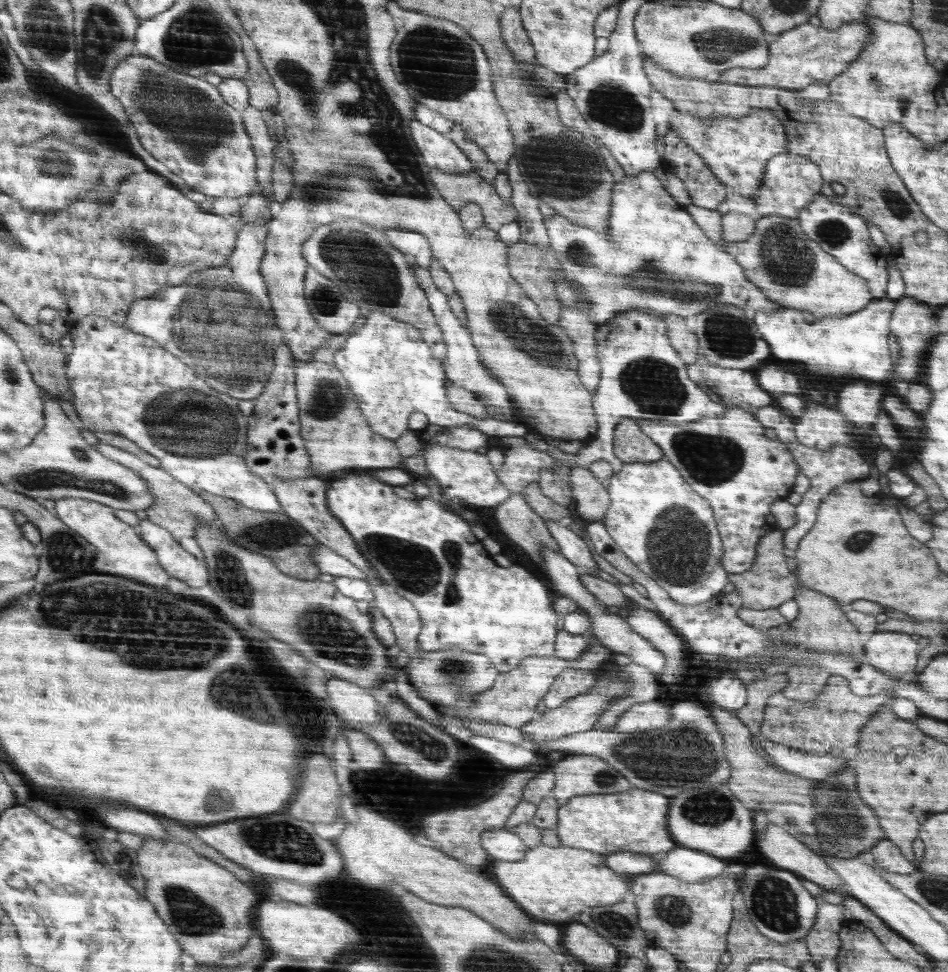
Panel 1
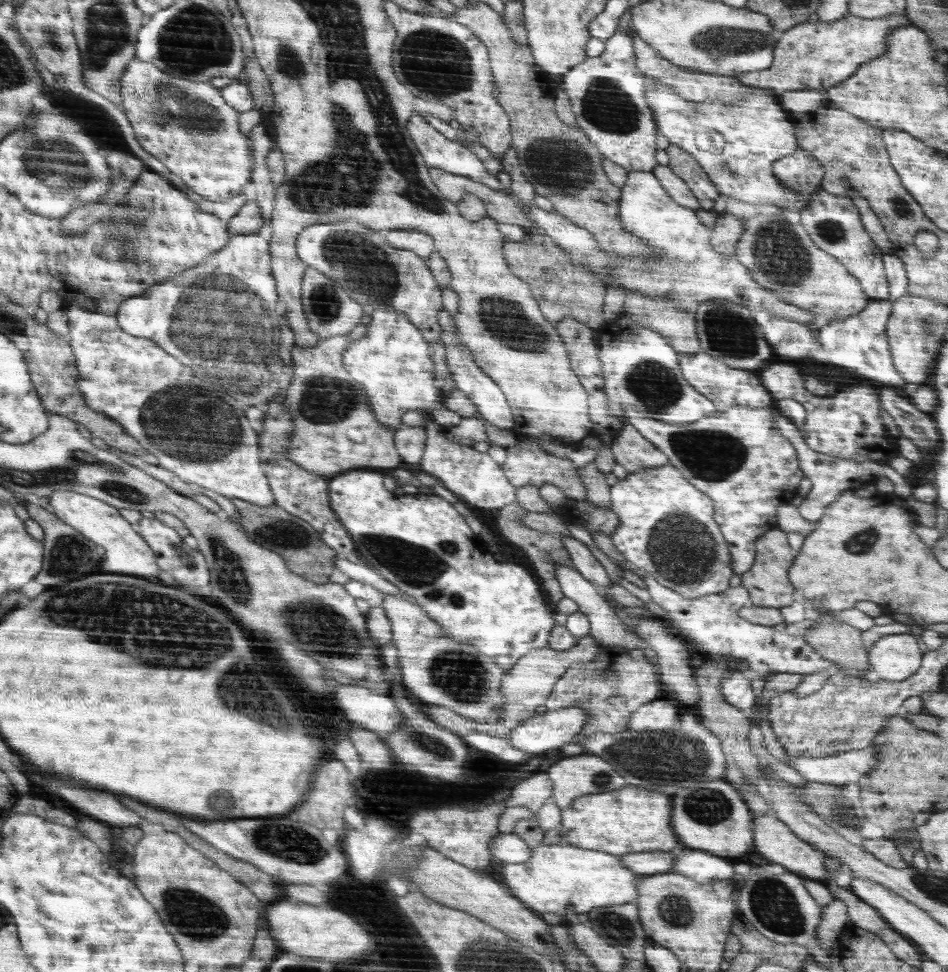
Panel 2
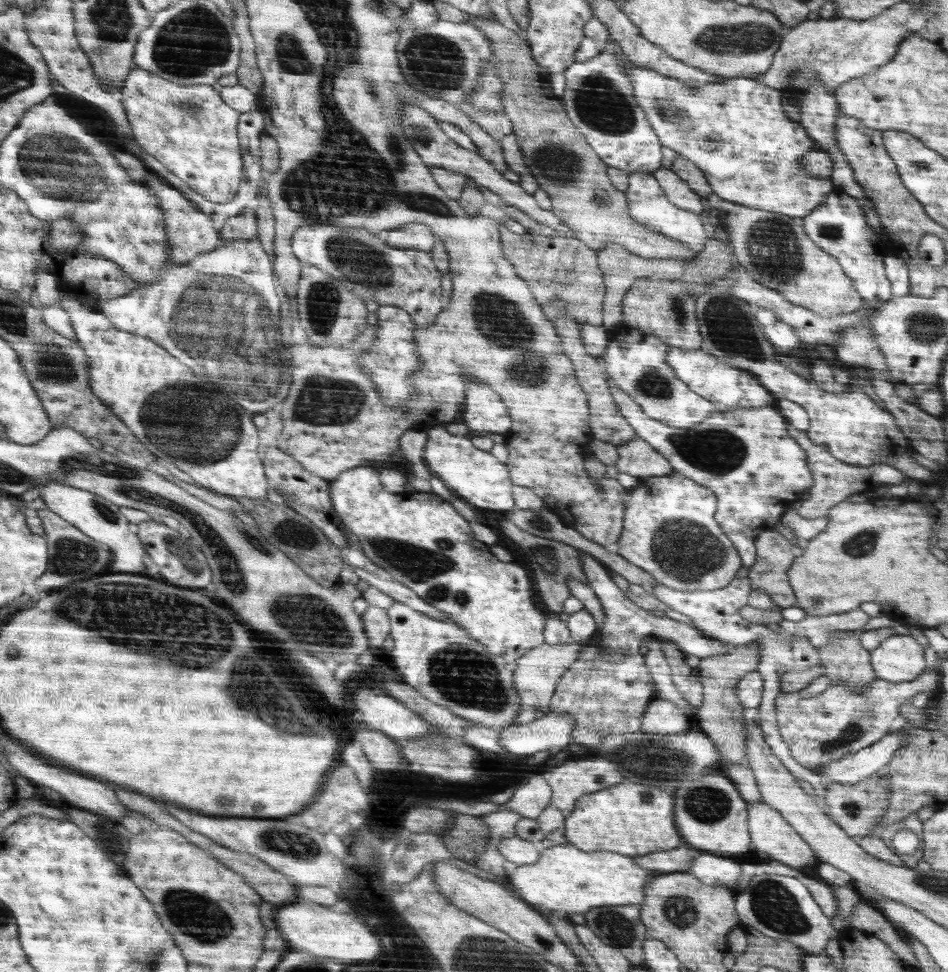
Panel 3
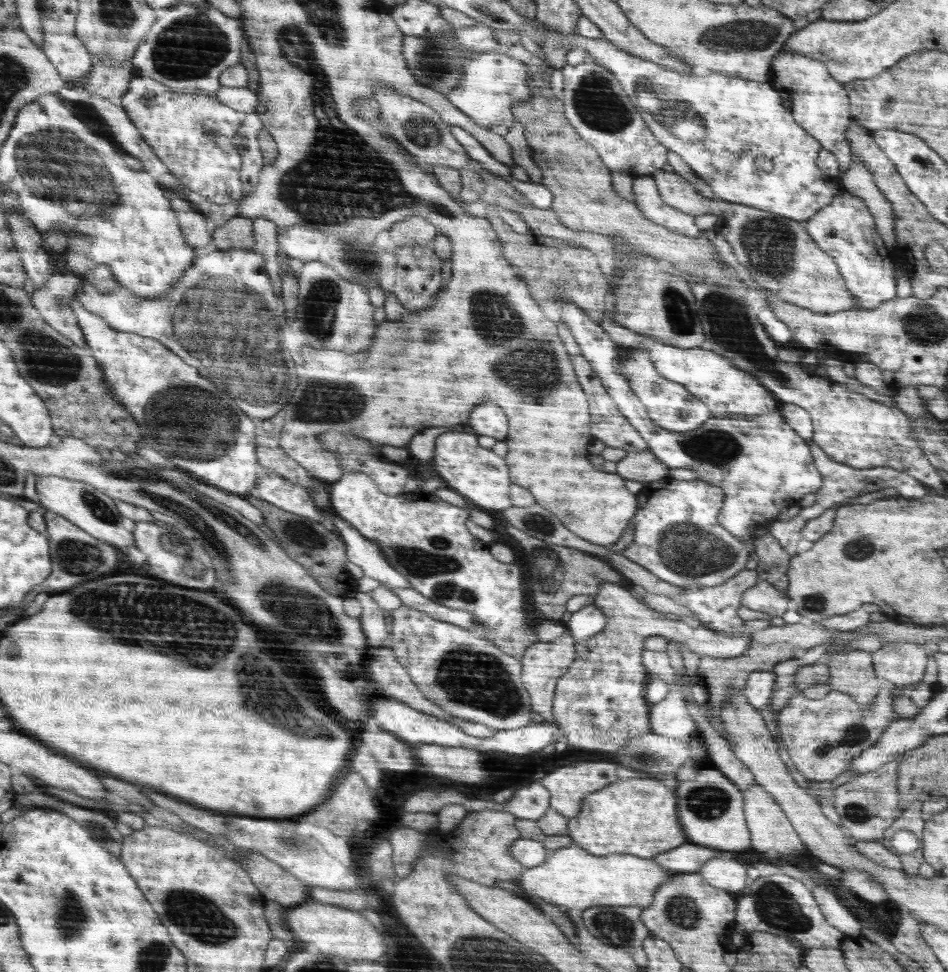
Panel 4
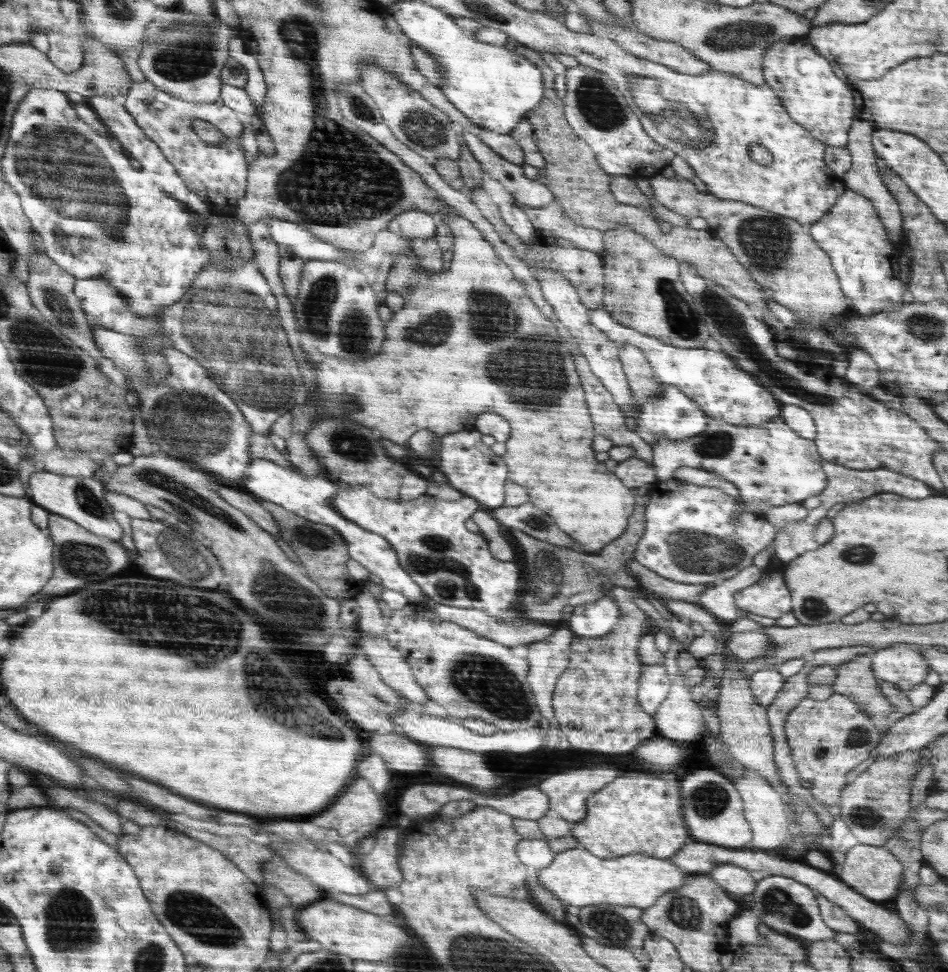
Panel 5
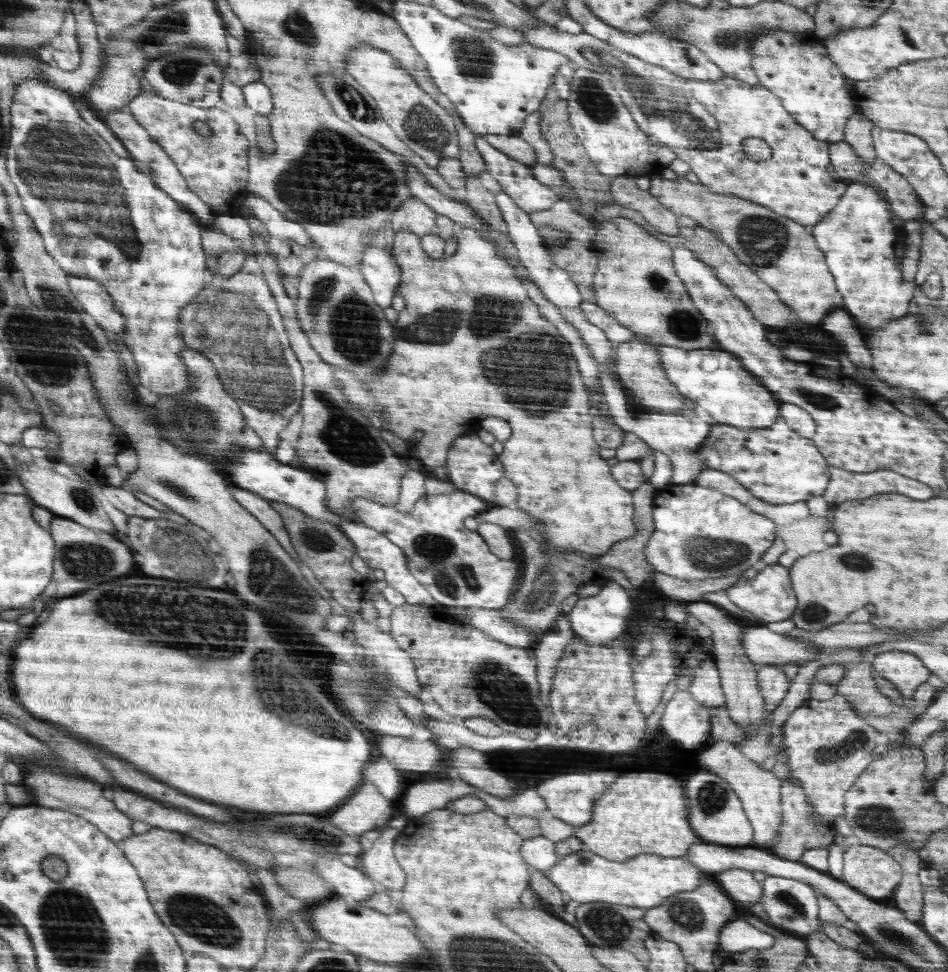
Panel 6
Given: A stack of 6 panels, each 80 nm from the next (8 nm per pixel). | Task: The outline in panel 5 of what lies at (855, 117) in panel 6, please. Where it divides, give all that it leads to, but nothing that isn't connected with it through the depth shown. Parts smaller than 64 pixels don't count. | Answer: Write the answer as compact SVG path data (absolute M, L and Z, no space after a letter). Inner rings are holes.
M856 118L849 129L849 144L846 146L848 154L851 155L851 168L843 174L843 182L847 189L854 190L871 199L872 206L878 210L879 218L882 218L886 226L887 234L890 234L891 243L896 244L901 239L903 216L900 214L897 202L892 198L889 190L883 186L877 172L877 157L871 141L871 134L875 127L866 121Z

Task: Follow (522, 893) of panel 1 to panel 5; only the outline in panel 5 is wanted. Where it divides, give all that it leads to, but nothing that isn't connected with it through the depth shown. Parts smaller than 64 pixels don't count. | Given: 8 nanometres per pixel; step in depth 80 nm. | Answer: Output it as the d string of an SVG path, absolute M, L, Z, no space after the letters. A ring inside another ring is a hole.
M578 843L570 850L555 853L555 860L538 870L536 878L542 887L554 893L560 901L578 907L608 903L647 909L670 890L684 886L693 874L682 871L667 859L646 854L631 854L620 858L602 859Z

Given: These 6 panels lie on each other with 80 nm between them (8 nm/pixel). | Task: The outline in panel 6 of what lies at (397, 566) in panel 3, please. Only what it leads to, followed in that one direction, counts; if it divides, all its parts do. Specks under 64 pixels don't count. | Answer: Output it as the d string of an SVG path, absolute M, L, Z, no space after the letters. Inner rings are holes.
M459 488L448 495L425 494L414 503L410 514L402 514L395 506L382 506L358 497L351 506L355 506L357 522L387 535L390 542L402 549L408 570L439 602L439 607L478 606L498 610L510 600L518 578L518 566L514 561L502 559L492 552L478 531L464 527L468 516L476 517L493 506L479 495Z

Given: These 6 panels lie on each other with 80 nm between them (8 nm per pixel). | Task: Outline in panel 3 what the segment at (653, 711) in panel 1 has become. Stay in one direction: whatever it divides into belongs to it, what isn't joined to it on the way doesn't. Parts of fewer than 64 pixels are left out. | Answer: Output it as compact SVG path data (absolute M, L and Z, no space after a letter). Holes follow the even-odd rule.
M654 699L642 716L641 731L645 733L678 734L692 728L680 707L669 700Z

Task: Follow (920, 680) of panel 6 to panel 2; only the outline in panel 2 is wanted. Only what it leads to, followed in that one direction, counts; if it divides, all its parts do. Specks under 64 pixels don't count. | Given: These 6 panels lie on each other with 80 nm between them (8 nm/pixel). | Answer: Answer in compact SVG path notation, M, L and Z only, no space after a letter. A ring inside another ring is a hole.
M910 633L888 635L868 648L870 670L876 679L898 682L920 668L922 654L914 637Z

